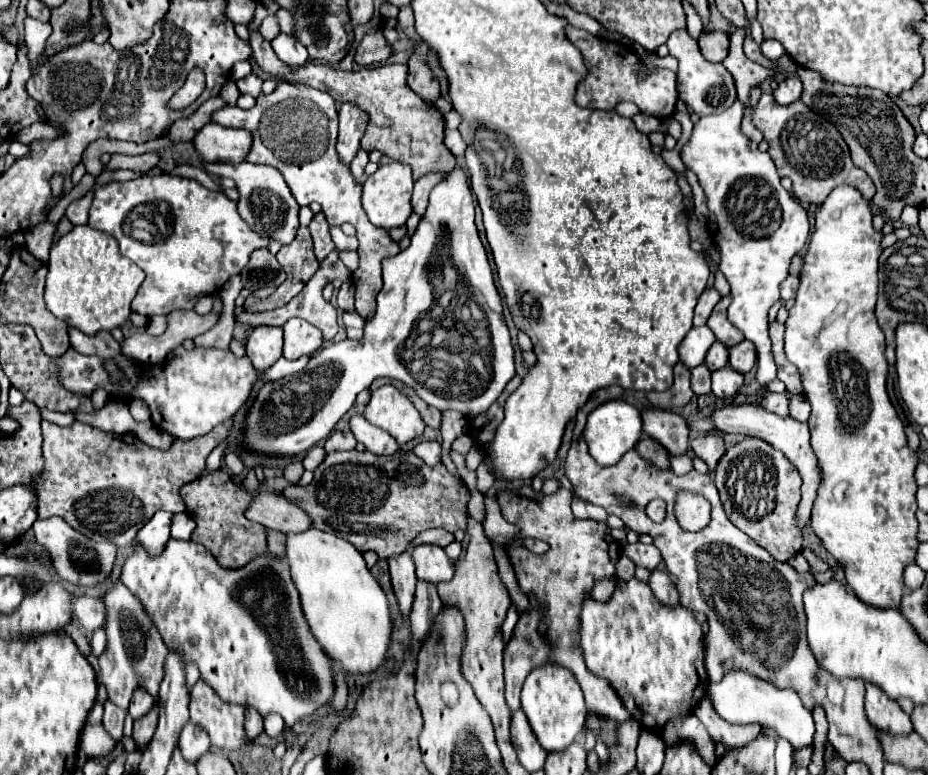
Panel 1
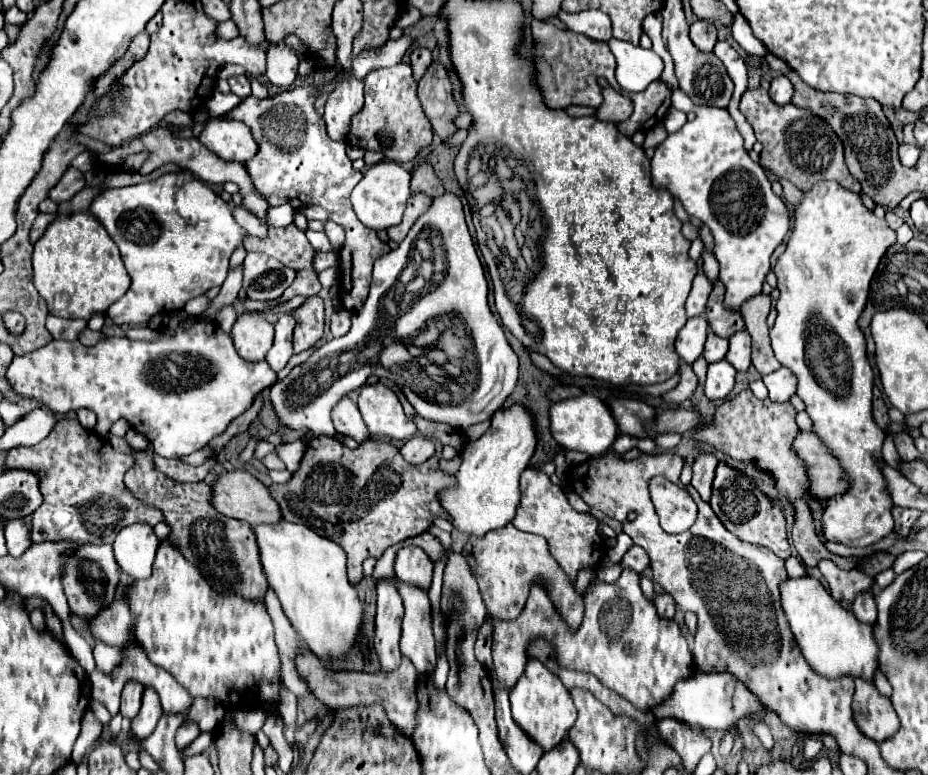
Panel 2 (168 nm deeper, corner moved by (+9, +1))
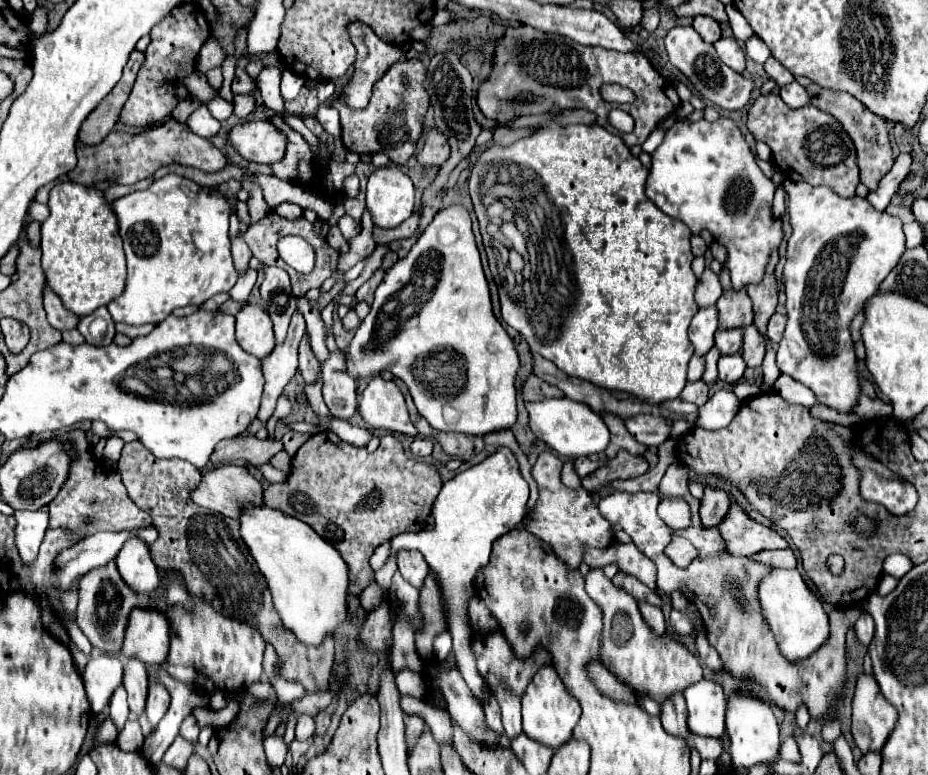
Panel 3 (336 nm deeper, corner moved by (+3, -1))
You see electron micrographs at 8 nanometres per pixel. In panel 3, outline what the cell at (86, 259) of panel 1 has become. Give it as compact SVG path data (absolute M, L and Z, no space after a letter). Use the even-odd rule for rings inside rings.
M62 182L50 190L48 200L50 216L42 222L42 270L46 274L48 288L62 300L62 304L76 316L88 316L100 306L108 306L118 294L124 294L126 286L126 258L122 250L122 238L118 234L118 220L110 204L102 198L102 192L76 182Z

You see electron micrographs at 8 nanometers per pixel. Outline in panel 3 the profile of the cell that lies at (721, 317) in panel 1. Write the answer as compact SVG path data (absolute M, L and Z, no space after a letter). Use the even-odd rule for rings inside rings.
M726 268L720 272L720 284L722 284L722 296L716 302L718 308L718 320L720 328L746 328L752 324L752 302L746 294L746 290L736 292L730 284L730 274Z

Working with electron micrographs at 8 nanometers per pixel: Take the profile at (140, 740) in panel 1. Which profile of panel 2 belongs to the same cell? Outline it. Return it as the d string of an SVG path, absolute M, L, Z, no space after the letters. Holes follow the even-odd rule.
M146 688L144 696L142 696L142 708L140 708L138 716L132 720L134 736L138 740L144 740L146 736L150 736L150 732L154 732L160 716L162 716L162 704L158 698L158 692L154 688Z

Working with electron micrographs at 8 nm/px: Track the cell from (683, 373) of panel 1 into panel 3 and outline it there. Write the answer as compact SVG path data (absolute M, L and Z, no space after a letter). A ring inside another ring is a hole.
M704 380L698 382L688 382L686 388L682 390L680 398L684 402L692 402L696 406L702 406L708 400L708 384L704 384Z

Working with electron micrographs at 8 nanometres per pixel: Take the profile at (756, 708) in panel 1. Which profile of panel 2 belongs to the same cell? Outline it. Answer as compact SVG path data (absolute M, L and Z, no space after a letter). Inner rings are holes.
M696 672L688 680L680 680L674 686L672 696L651 711L654 712L656 719L678 718L686 724L700 726L702 730L722 730L722 732L726 732L740 718L756 712L758 706L760 706L758 698L752 696L740 680L734 680L734 676Z

